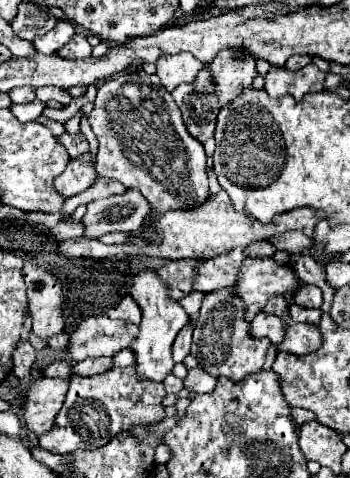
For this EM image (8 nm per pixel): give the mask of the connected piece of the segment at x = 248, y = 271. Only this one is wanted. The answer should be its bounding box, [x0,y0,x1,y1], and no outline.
[236,257,302,321]

